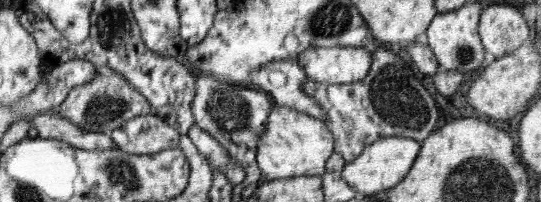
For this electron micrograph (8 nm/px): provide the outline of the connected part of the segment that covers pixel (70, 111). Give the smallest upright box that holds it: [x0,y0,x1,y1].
[58,72,153,134]

